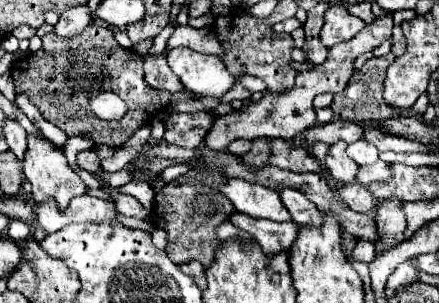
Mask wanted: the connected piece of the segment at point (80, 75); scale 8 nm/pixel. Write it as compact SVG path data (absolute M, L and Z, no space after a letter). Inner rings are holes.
M90 24L80 36L58 38L54 32L42 38L42 50L26 56L26 64L30 64L30 94L34 96L34 104L42 112L42 116L66 132L66 136L88 134L96 144L118 146L124 144L138 128L140 122L146 122L156 110L162 110L168 104L178 100L190 100L192 92L162 92L154 90L146 84L142 72L142 56L132 48L122 48L112 32L104 26ZM96 92L116 92L126 104L128 112L116 122L104 122L90 112L90 98Z

